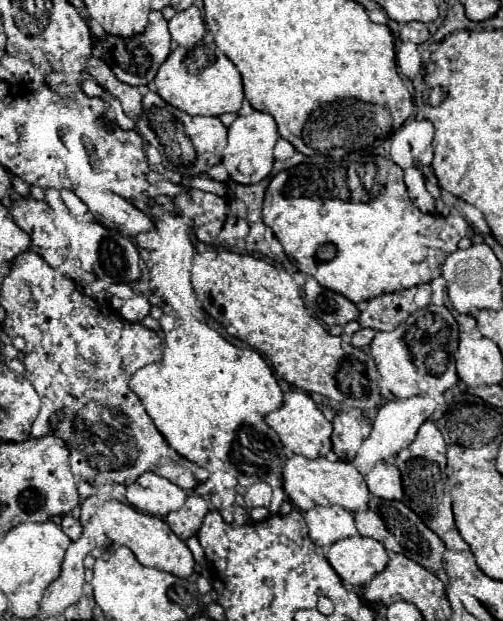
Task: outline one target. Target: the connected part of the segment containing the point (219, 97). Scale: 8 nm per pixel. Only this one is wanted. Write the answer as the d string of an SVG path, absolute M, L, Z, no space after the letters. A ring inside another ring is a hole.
M207 34L193 46L177 46L159 68L155 78L157 94L175 108L195 116L221 116L225 112L237 114L243 106L243 84L237 68L217 48L213 36Z

